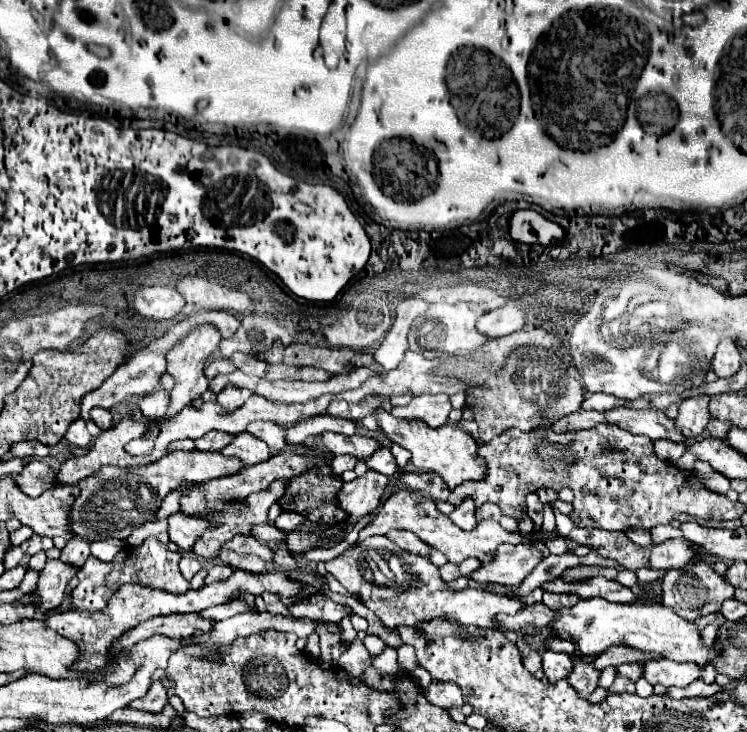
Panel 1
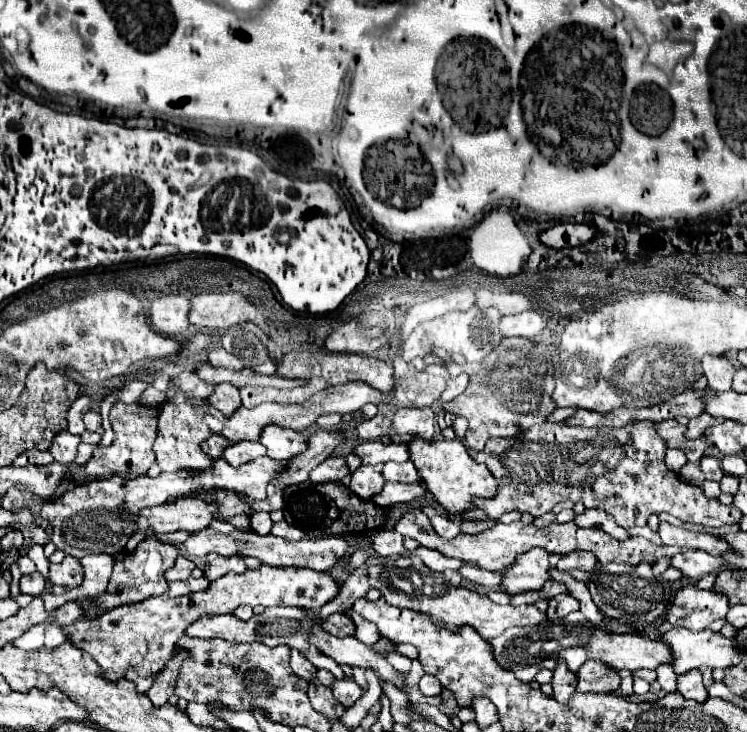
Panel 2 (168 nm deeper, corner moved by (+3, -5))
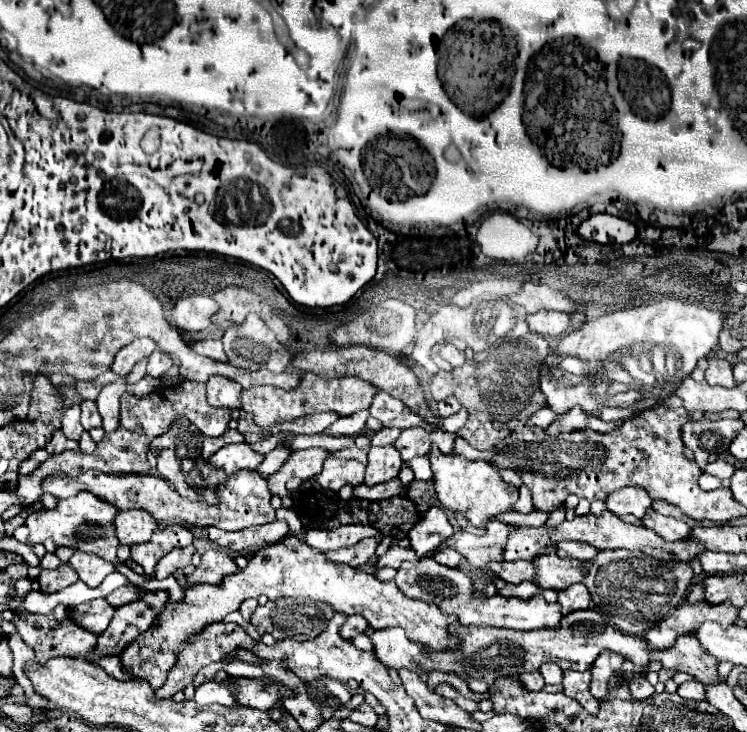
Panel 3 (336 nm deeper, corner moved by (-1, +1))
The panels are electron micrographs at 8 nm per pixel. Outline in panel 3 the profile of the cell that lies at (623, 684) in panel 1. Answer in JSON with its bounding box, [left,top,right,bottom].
[630,677,654,699]

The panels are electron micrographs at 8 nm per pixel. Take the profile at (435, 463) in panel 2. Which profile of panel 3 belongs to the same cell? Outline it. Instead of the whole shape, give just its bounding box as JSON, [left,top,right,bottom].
[428,447,518,527]

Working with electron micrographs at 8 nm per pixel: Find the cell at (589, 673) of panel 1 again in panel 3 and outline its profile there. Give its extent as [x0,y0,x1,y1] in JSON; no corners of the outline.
[590,651,632,699]

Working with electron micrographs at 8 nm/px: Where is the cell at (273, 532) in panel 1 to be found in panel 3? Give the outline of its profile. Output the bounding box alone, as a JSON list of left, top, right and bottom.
[114,511,160,545]

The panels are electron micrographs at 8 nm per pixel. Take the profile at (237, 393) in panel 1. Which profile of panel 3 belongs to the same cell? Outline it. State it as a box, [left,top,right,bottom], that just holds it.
[206,377,242,411]

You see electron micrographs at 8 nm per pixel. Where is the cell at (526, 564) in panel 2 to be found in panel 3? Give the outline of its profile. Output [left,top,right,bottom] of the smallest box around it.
[532,549,694,637]

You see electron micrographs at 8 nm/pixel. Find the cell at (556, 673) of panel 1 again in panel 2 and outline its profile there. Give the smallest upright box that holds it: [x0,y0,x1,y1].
[552,661,576,705]

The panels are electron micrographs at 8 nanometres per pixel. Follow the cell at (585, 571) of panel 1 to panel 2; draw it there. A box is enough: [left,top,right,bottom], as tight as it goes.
[558,551,598,571]

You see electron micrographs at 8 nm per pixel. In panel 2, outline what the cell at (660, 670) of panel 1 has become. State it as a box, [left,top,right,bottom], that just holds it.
[678,669,710,703]

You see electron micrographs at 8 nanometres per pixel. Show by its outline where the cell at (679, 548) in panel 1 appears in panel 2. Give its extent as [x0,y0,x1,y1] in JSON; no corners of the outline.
[672,551,726,583]

